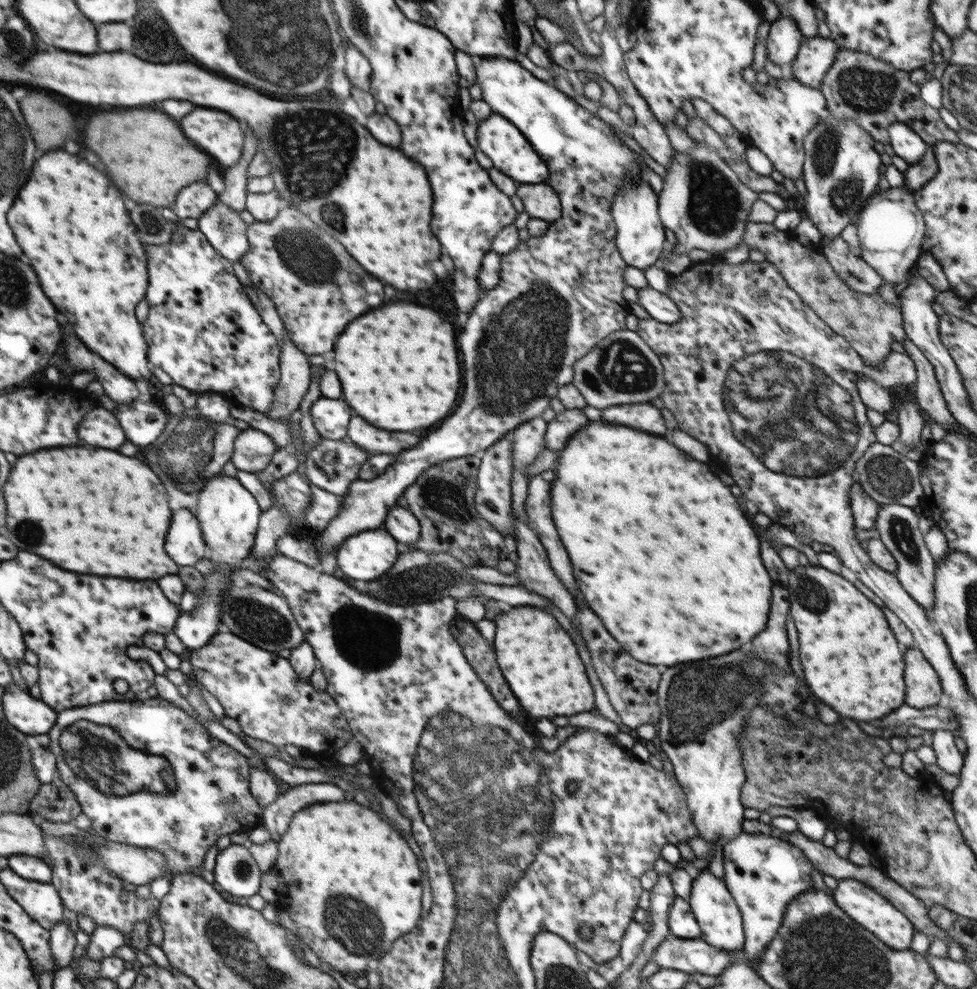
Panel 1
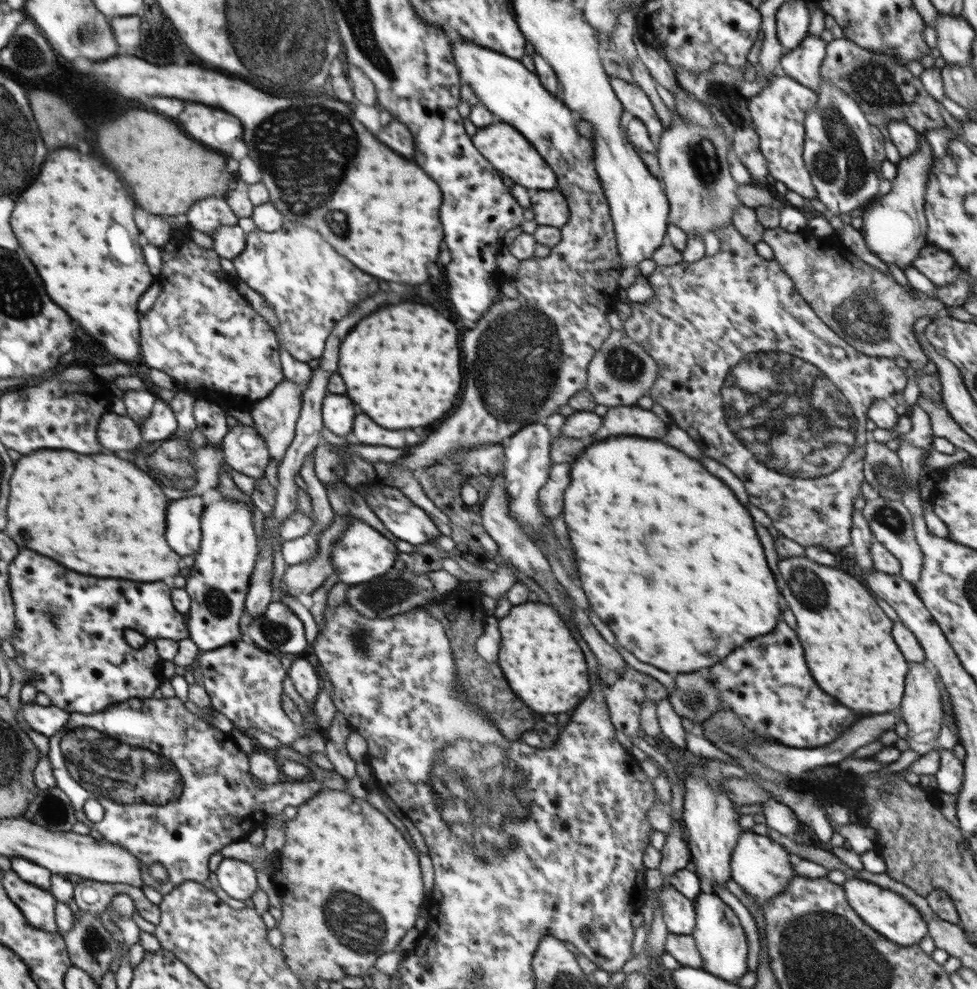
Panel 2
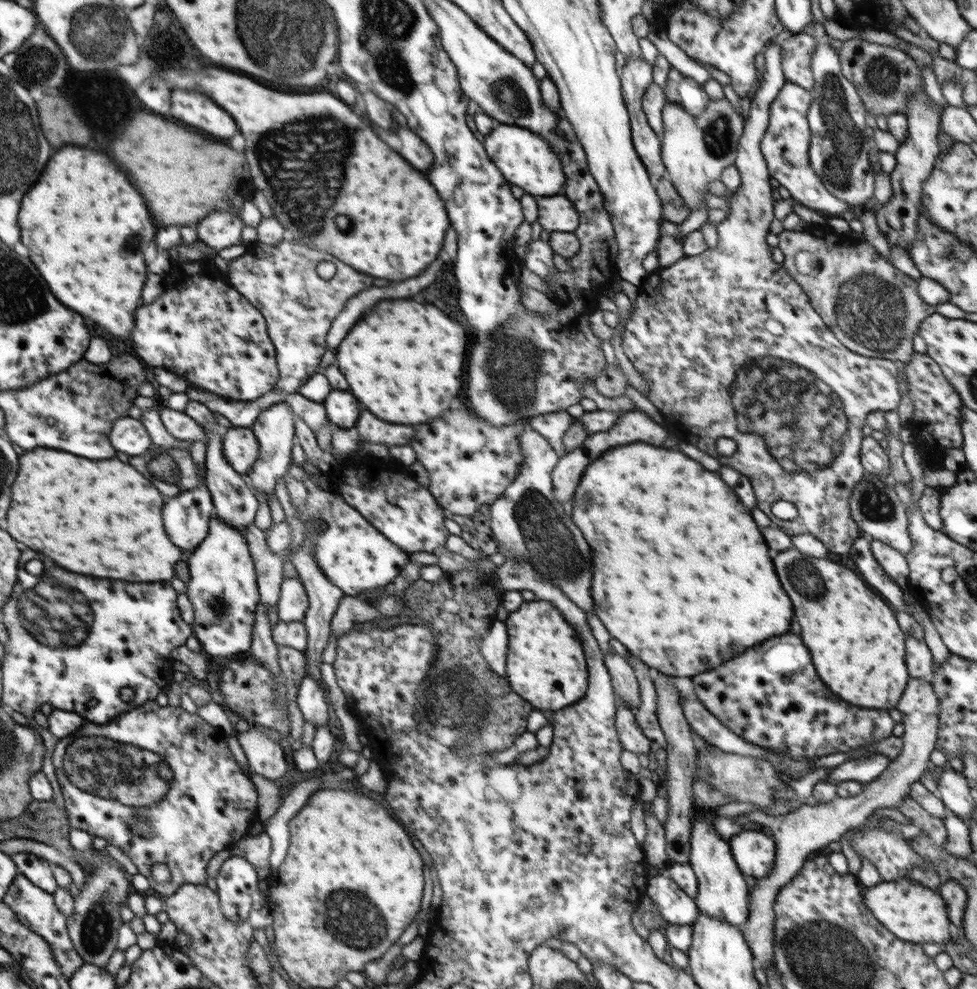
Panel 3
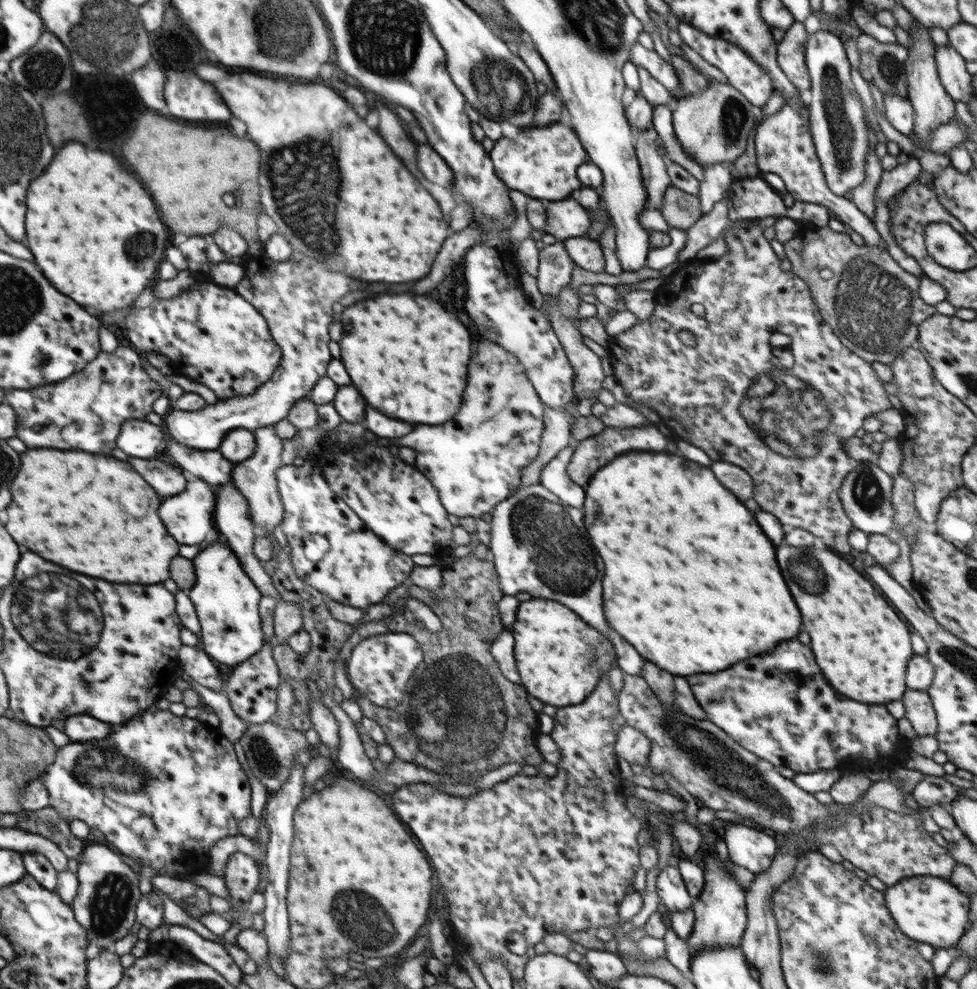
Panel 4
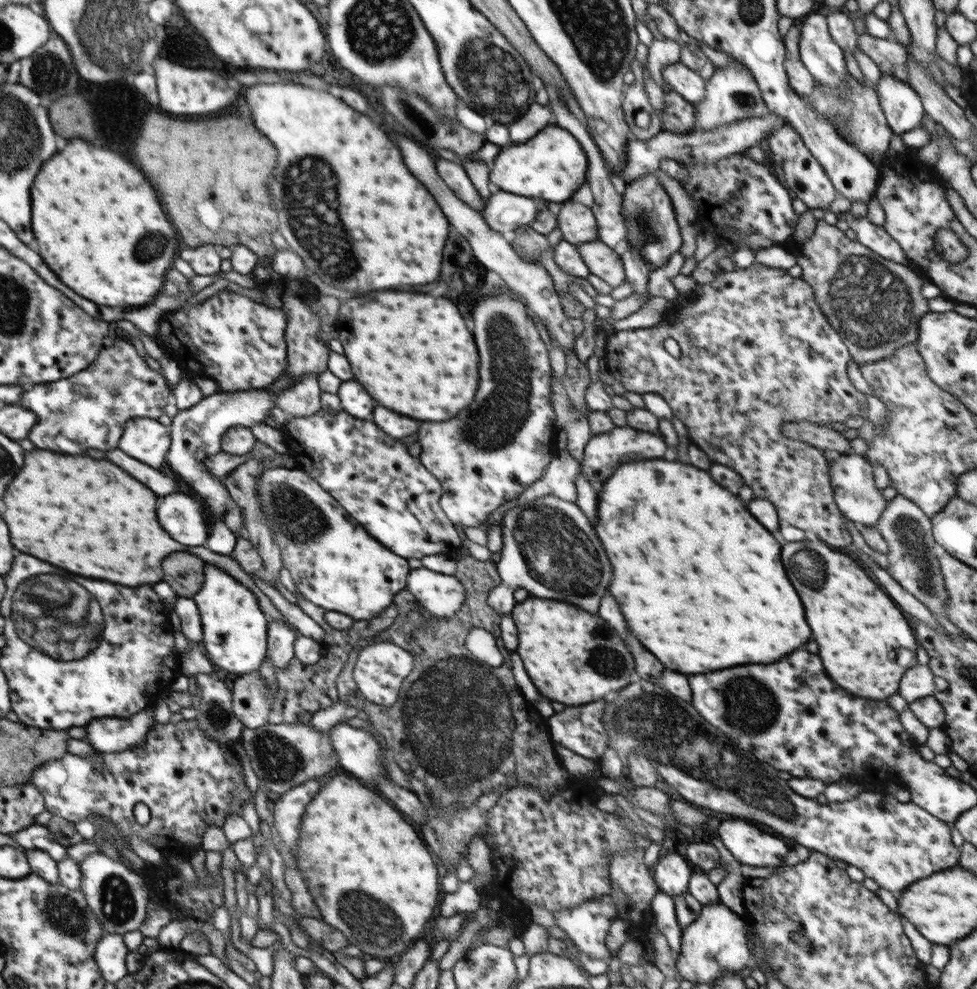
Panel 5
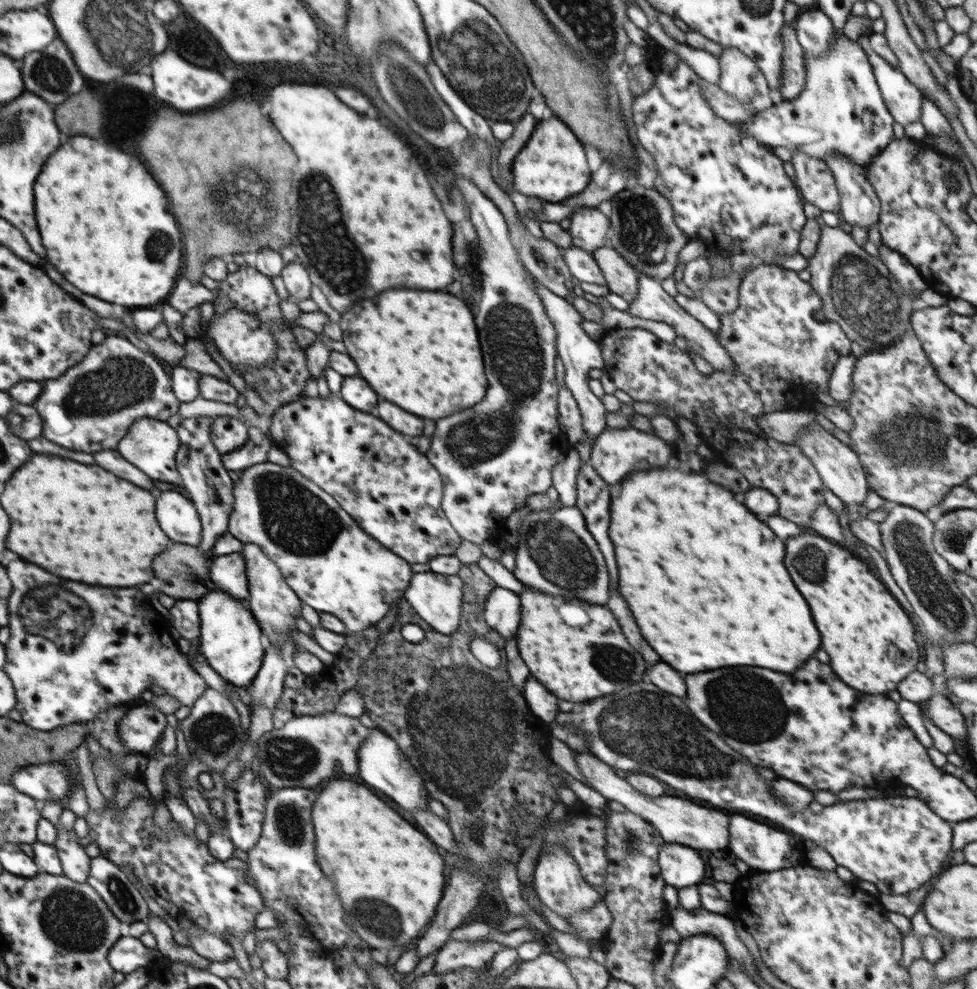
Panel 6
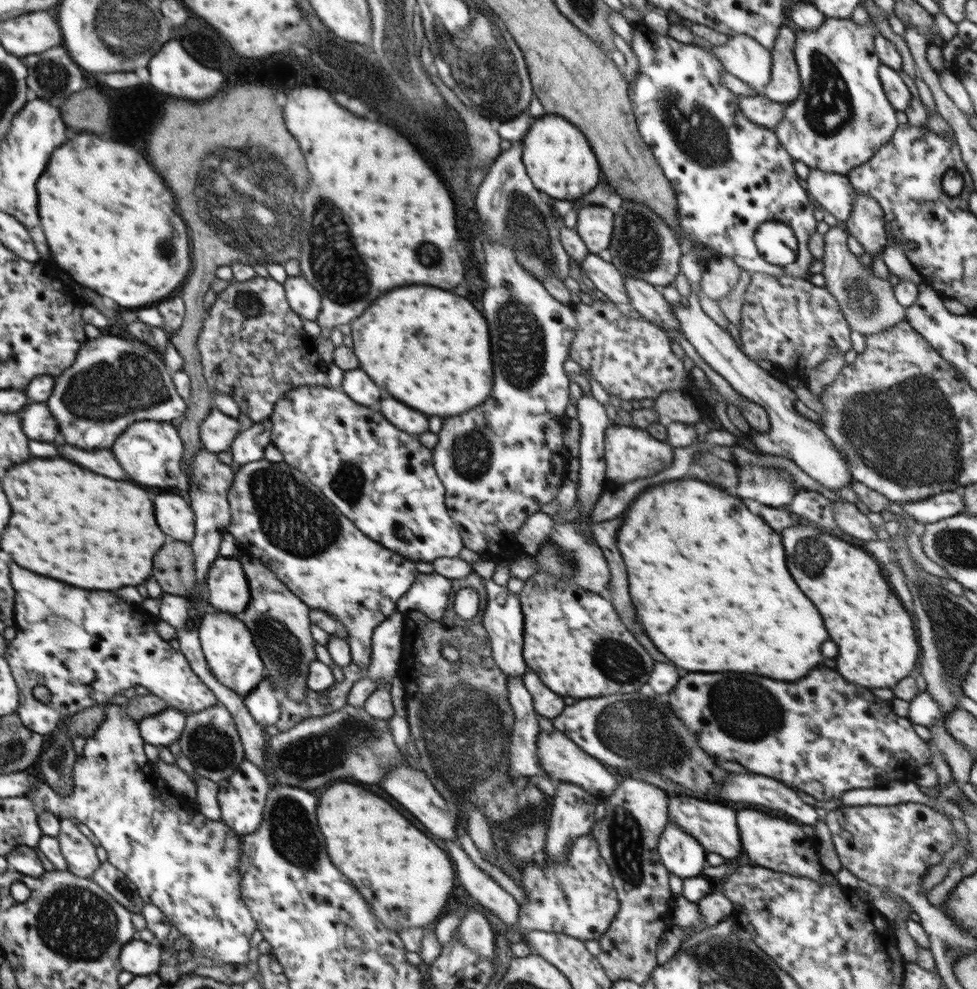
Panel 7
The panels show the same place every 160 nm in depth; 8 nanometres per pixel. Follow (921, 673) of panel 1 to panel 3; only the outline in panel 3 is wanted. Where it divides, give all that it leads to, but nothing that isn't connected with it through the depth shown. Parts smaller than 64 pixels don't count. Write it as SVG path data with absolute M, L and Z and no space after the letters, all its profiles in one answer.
M909 678L906 690L902 693L895 706L902 713L902 724L905 731L902 736L903 749L894 761L890 761L888 768L873 782L865 783L863 789L851 797L836 797L828 804L801 805L800 808L790 811L783 816L769 816L761 810L746 812L750 822L761 824L770 829L774 836L776 848L774 868L768 876L757 880L754 887L749 889L749 915L742 930L748 949L760 966L768 968L775 966L774 934L775 912L773 909L775 896L786 884L798 875L801 866L815 852L831 842L840 841L842 835L866 823L874 811L881 808L894 809L902 805L909 796L910 785L918 782L926 770L931 766L930 754L936 748L939 729L939 698L932 688L930 679Z

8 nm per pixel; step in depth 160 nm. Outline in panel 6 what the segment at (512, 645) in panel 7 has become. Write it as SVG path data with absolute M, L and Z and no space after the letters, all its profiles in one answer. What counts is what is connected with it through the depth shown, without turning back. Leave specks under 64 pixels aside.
M497 586L486 600L484 618L488 626L502 635L505 642L509 638L515 638L521 618L519 596L513 591Z

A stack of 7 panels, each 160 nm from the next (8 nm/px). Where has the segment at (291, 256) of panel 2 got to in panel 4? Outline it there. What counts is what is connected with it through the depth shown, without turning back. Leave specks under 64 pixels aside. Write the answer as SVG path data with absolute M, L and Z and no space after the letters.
M297 250L293 251L290 260L284 262L271 261L264 251L258 255L264 255L264 260L256 258L255 255L250 256L250 259L254 260L254 272L252 272L252 262L248 264L246 261L244 276L234 289L252 304L266 320L272 338L280 346L280 365L271 378L267 380L267 383L250 396L241 395L236 396L236 398L218 399L215 404L206 404L195 411L171 408L164 416L163 428L170 437L183 446L189 446L196 450L218 449L224 437L236 428L254 431L261 426L276 424L285 418L292 405L297 400L309 395L316 383L323 376L326 376L327 366L333 360L328 348L328 344L331 342L329 326L333 323L332 315L338 310L338 301L348 292L366 286L364 282L352 280L352 278L344 276L342 272L332 272L328 268L324 268L323 262L310 258Z

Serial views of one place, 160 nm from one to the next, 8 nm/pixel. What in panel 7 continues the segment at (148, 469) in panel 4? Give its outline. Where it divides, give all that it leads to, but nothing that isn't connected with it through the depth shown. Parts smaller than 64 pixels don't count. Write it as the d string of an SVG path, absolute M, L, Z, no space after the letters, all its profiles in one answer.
M62 444L58 446L60 450L60 456L66 458L66 460L72 460L96 474L102 474L106 478L112 478L112 480L128 480L126 478L126 472L118 466L118 460L112 456L110 450L92 450L92 452L86 452L86 450L80 450L80 448L74 448L70 444Z

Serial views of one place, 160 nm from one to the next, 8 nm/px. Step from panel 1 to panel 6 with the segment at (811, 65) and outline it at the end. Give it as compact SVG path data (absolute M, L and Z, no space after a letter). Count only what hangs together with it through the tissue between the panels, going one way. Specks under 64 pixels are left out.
M794 25L782 27L783 53L781 58L781 83L777 94L773 93L774 104L789 102L804 90L806 82L805 56L797 39Z

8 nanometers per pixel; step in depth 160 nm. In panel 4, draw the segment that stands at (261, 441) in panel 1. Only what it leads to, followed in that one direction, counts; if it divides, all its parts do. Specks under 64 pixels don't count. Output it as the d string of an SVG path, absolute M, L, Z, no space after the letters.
M236 428L224 437L218 449L222 456L235 466L252 457L255 448L256 441L253 431Z

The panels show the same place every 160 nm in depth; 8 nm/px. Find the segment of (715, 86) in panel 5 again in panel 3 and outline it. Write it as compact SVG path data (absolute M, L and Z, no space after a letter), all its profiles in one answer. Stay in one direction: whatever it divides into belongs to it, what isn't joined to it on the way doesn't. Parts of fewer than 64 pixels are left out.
M726 99L711 100L698 115L689 115L682 106L667 102L662 111L663 137L661 155L670 180L691 210L709 207L702 198L708 182L720 180L723 170L735 162L739 138L744 130L744 118Z

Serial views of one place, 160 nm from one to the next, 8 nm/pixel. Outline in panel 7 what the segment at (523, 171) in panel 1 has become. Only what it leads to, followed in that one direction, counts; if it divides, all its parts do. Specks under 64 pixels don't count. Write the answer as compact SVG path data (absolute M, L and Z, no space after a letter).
M548 114L530 126L528 134L524 136L522 162L536 188L552 196L552 199L578 200L600 182L600 166L592 148L588 146L588 140L574 124L560 116Z

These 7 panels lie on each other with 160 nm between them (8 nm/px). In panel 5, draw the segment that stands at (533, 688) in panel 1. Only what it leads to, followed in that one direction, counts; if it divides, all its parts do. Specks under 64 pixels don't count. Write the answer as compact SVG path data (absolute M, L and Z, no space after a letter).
M530 595L516 604L510 615L518 626L518 654L532 682L546 698L578 706L603 699L608 692L629 685L635 658L598 614L594 616L558 600L540 600Z

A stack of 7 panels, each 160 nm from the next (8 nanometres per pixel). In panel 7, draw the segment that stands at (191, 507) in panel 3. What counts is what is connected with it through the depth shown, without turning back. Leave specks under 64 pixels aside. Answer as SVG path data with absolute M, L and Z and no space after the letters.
M160 494L154 498L156 520L162 532L172 540L190 543L195 535L195 514L187 500L174 494Z

